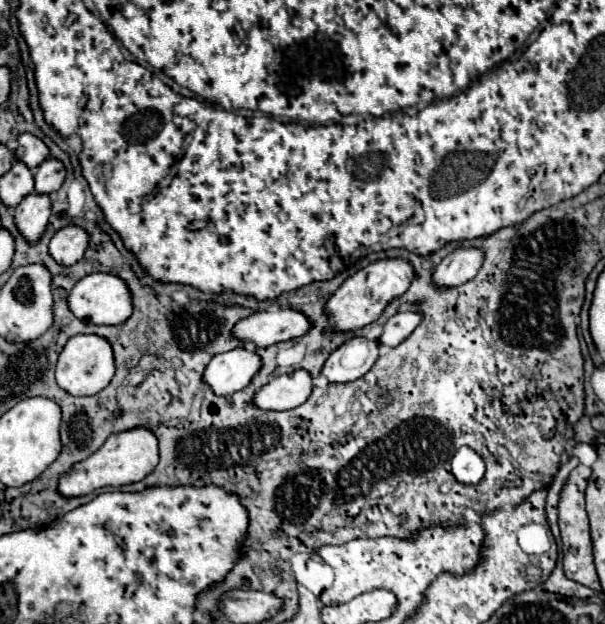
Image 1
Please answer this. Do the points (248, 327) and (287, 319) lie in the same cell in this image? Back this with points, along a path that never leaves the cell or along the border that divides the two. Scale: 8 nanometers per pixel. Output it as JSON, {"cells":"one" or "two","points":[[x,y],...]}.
{"cells":"one","points":[[267,320]]}

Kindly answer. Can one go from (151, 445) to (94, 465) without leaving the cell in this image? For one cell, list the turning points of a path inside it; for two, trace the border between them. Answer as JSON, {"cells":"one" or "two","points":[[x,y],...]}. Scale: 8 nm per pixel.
{"cells":"one","points":[[123,454]]}

